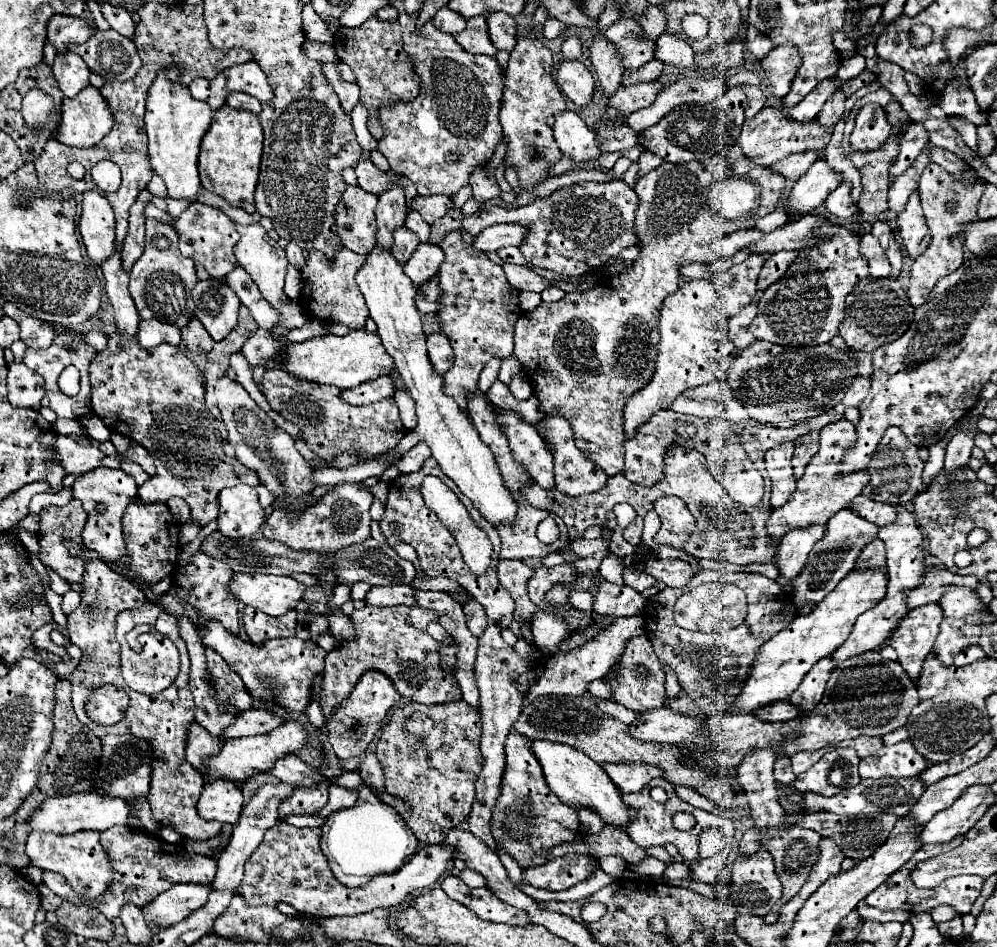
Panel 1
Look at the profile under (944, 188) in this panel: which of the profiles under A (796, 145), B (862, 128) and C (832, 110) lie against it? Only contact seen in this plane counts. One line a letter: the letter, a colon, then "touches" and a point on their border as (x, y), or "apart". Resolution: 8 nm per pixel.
A: apart
B: apart
C: apart

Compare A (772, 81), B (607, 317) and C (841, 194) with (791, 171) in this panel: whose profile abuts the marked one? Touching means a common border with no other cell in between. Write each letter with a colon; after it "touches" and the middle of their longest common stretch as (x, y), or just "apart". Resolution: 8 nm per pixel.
A: apart
B: touches (778, 173)
C: apart

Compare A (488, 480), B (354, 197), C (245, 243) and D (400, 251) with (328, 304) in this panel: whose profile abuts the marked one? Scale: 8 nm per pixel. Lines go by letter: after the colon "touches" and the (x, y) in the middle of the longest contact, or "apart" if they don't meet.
A: touches (360, 289)
B: touches (354, 251)
C: touches (305, 310)
D: apart

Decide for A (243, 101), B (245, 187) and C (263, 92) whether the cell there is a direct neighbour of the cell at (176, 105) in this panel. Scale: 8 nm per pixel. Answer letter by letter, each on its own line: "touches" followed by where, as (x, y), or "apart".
A: apart
B: touches (199, 150)
C: touches (209, 106)

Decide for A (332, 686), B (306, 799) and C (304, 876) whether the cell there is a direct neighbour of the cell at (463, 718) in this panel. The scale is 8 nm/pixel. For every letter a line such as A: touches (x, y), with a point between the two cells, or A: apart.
A: touches (431, 704)
B: apart
C: touches (431, 844)

